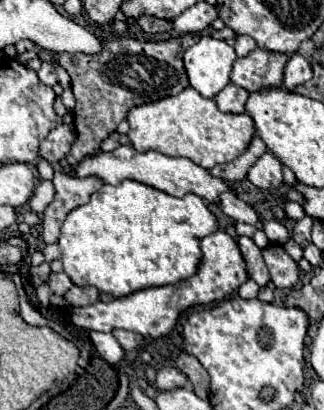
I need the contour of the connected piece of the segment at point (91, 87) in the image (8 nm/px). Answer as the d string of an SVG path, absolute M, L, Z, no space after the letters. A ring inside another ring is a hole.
M115 36L109 40L99 38L99 42L103 44L103 50L95 56L57 54L57 64L71 76L71 88L77 100L73 110L77 140L67 158L61 162L63 172L71 176L75 166L83 158L95 154L99 144L115 132L117 124L125 120L131 108L161 100L165 96L175 96L189 86L189 78L181 62L185 50L181 38L171 38L165 42L139 42L133 36Z

